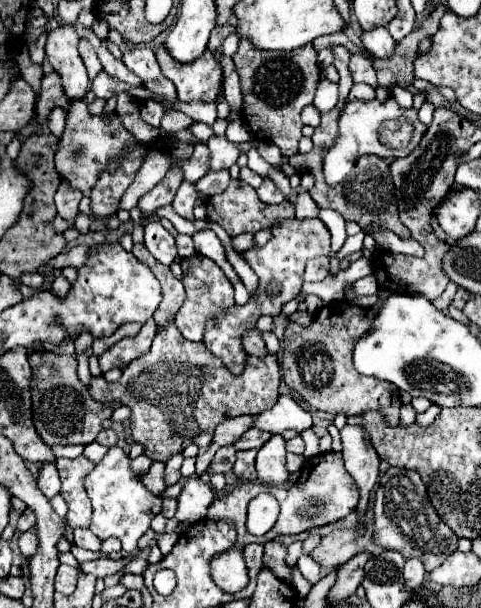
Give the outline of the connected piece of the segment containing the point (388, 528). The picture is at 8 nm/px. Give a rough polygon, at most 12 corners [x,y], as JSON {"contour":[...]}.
{"contour":[[389,467],[375,491],[375,543],[427,571],[459,539],[417,471]]}

